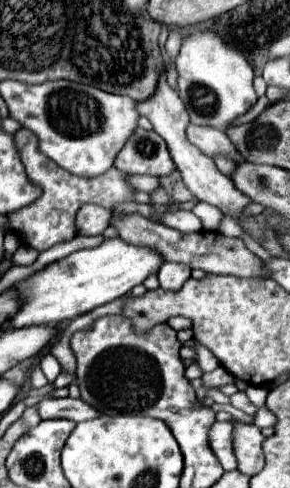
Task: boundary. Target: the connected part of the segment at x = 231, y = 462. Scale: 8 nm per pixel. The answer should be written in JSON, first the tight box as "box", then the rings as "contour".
{"box":[210,421,238,471],"contour":[[[216,421],[210,429],[210,447],[218,457],[220,465],[224,467],[224,471],[232,471],[238,467],[232,447],[232,431],[234,431],[232,423],[220,423],[220,421]]]}

